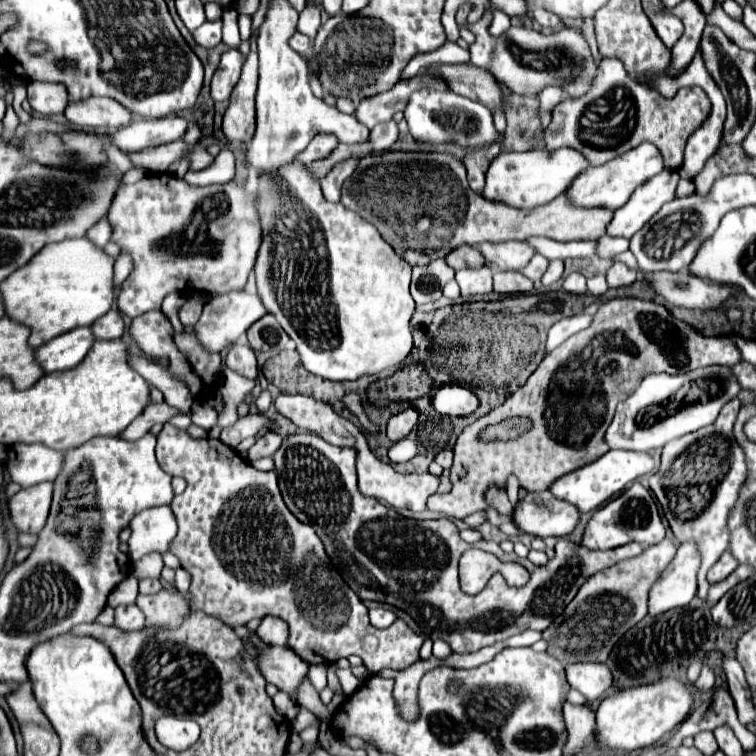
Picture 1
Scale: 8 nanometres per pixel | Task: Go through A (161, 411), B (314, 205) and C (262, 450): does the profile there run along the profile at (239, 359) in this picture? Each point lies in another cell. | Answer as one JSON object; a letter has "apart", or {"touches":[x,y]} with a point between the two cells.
{"A":"apart","B":{"touches":[249,344]},"C":"apart"}

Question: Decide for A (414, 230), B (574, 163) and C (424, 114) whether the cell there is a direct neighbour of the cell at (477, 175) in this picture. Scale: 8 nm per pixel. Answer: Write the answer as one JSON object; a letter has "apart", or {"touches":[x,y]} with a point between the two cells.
{"A":{"touches":[469,184]},"B":{"touches":[486,171]},"C":{"touches":[482,147]}}

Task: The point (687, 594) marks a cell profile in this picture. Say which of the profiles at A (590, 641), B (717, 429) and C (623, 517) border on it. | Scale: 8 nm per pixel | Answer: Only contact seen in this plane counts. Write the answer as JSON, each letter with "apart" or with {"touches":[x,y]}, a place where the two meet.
{"A":{"touches":[656,581]},"B":{"touches":[700,560]},"C":"apart"}

